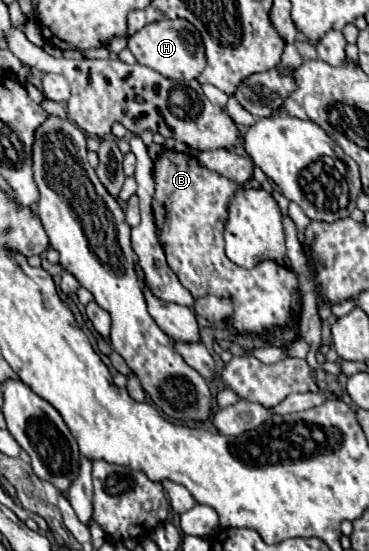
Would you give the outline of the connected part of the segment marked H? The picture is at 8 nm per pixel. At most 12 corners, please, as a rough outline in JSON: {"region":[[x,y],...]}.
{"region":[[158,20],[128,38],[136,62],[194,80],[204,44],[188,20]]}

